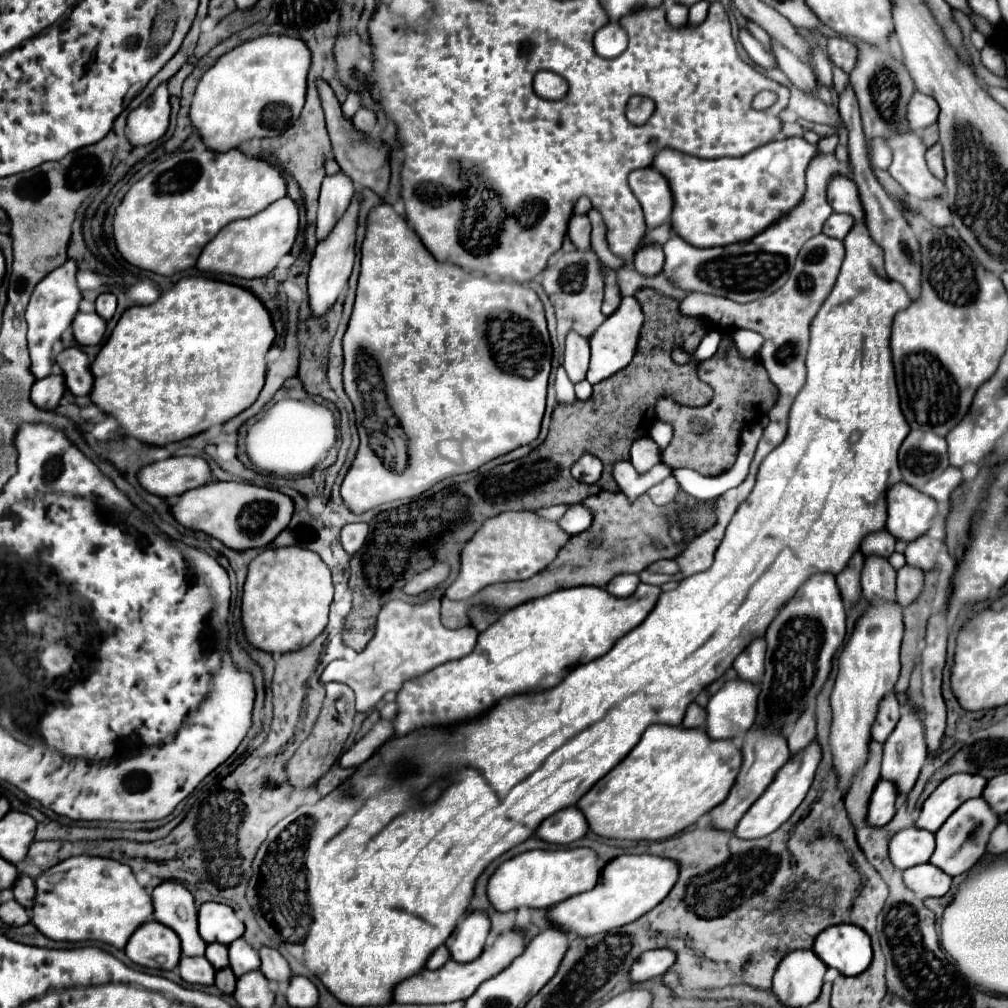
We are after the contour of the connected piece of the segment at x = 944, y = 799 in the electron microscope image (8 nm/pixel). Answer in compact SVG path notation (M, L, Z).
M957 773L953 777L947 777L925 801L917 827L933 833L939 831L939 827L949 819L953 811L957 811L959 805L963 805L967 799L981 797L985 785L987 779L981 775Z

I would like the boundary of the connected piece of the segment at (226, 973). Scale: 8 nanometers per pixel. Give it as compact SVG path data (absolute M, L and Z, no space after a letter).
M223 967L223 969L219 969L217 973L215 973L215 985L223 991L223 993L227 993L227 995L231 995L233 993L233 987L235 987L235 975L233 975L233 971L229 969L229 967Z

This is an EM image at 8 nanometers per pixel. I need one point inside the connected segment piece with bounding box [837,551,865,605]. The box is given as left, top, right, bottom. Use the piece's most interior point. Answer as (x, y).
(848, 582)

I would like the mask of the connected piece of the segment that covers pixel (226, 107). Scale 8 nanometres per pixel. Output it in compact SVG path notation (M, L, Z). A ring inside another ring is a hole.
M257 37L219 57L201 77L193 103L191 123L213 151L231 151L253 137L275 137L299 119L307 93L311 51L299 39Z

